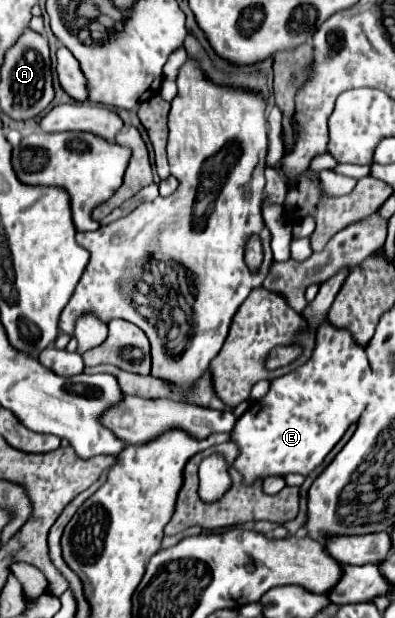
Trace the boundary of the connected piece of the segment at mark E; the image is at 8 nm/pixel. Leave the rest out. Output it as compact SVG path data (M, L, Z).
M324 322L316 332L316 346L312 358L300 368L292 370L286 376L272 380L268 394L262 400L250 404L250 408L236 420L230 440L238 446L238 456L234 468L242 474L246 486L256 480L266 480L268 476L288 476L302 474L308 476L316 466L322 464L326 454L340 442L350 424L358 422L370 398L370 366L366 352L348 330L338 330Z

